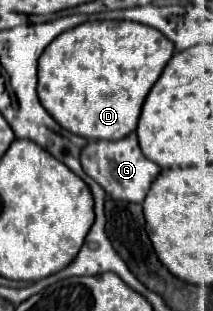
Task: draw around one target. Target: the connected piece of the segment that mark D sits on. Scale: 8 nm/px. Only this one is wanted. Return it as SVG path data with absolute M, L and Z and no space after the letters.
M128 20L84 22L54 40L38 60L38 98L68 132L86 140L120 140L136 130L142 104L174 54L174 46L156 28Z

